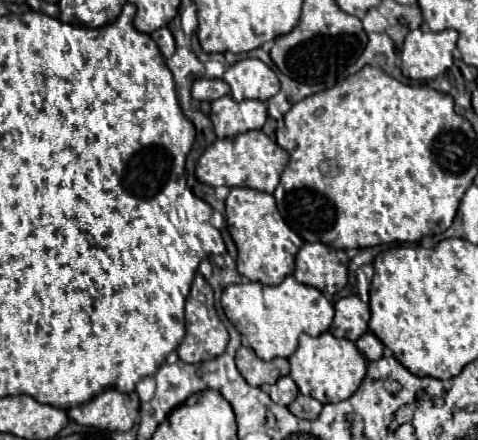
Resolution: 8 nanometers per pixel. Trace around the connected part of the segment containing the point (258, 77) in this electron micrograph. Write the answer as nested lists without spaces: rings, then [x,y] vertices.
[[[245,58],[229,66],[223,80],[231,86],[231,96],[241,102],[245,98],[269,100],[279,92],[279,78],[275,72],[257,58]]]

